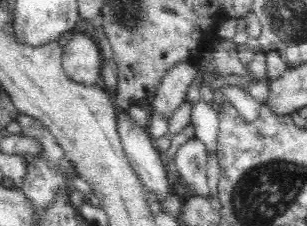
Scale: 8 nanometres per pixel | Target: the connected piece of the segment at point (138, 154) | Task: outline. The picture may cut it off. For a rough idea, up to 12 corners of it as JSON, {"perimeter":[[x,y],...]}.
{"perimeter":[[112,101],[122,148],[148,191],[171,193],[161,153]]}

